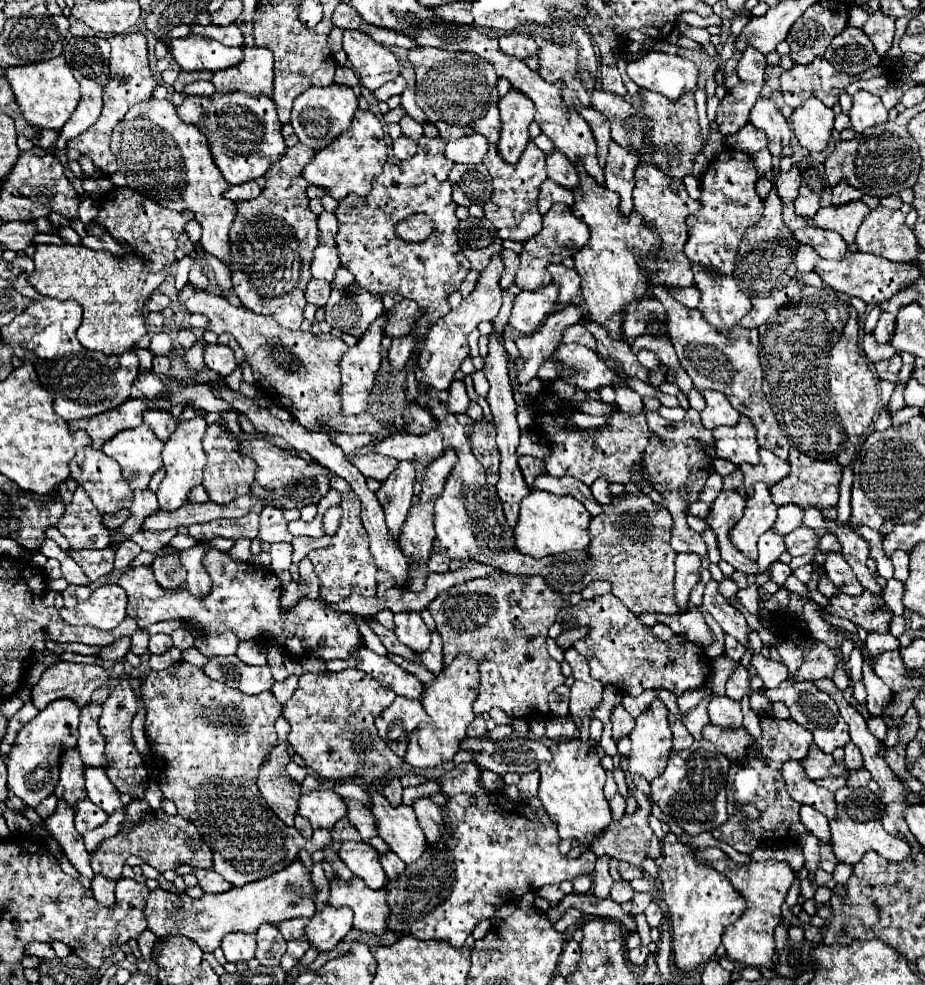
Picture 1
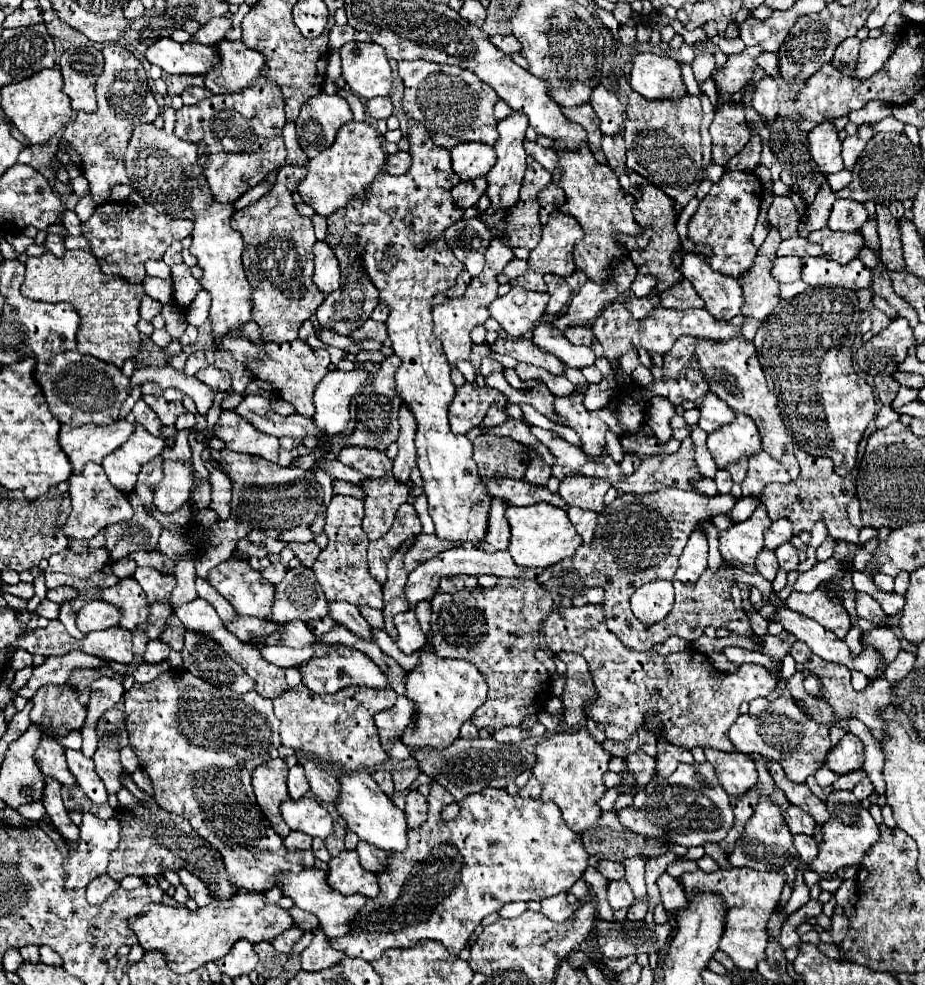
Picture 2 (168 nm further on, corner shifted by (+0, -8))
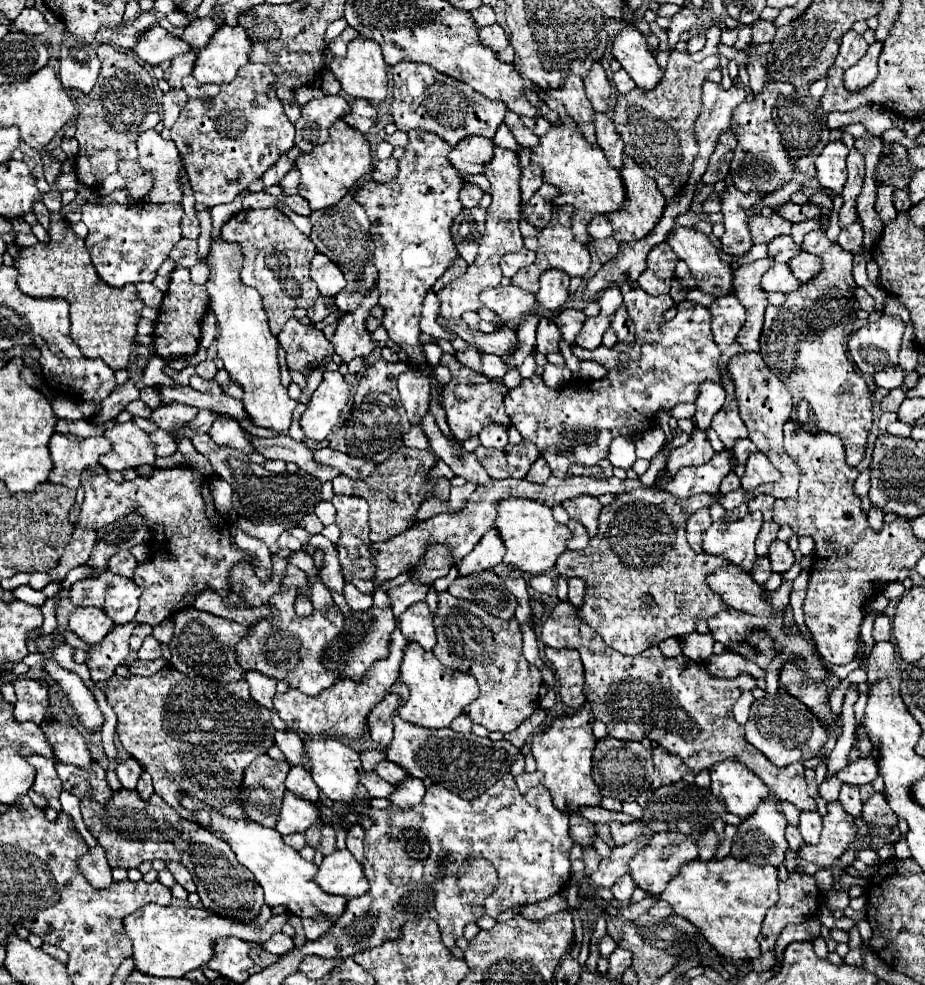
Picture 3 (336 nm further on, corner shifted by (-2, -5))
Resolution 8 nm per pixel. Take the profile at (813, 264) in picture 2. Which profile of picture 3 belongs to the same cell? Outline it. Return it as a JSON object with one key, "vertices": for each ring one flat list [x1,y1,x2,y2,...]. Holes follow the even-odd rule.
{"vertices":[[800,252,798,256,794,256,788,262,792,274,800,280,800,282,808,282,810,278,814,278,820,270,822,270,822,262,818,256,808,254,808,252]]}

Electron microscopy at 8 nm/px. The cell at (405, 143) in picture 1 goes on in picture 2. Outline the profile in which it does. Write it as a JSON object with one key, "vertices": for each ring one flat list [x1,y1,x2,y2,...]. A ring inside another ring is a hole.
{"vertices":[[398,151,398,153,394,153,394,155,388,157,386,171,390,175,402,175,402,173,406,173,410,169,410,163,412,163,410,153,408,151]]}

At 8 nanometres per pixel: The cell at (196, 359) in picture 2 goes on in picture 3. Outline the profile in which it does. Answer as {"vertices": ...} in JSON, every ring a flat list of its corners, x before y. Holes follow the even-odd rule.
{"vertices":[[212,360,200,362,200,364,196,366,196,374,198,374,200,378,204,378,204,380,212,380,212,378,216,376,216,372,218,372,218,368,216,368,216,364,214,364]]}

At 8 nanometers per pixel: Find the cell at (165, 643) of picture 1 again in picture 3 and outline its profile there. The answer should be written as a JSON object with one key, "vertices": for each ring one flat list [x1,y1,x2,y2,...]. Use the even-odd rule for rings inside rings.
{"vertices":[[146,636,146,638,144,638,144,644,142,644,140,650,138,650,138,658,140,658,140,660,158,660,160,656,162,656,160,642,158,642,154,636]]}

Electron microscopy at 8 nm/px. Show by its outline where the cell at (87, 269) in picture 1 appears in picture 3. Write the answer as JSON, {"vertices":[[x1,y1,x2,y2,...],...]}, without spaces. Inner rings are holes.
{"vertices":[[52,212,50,218,50,242,22,248,14,258,14,266,18,268,18,288,34,298,66,298,66,302,72,304,70,336,82,354,86,358,104,360,112,370,126,368,144,302,138,298,134,284,122,288,104,284,92,266,84,240,76,236,60,212]]}

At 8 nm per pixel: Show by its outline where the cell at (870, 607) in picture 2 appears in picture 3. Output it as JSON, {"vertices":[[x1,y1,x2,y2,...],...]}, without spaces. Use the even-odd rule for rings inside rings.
{"vertices":[[878,614,878,616,874,618,874,640,876,640,876,642,880,642,880,640,890,640,890,632,892,632,892,626,890,626,888,616]]}

